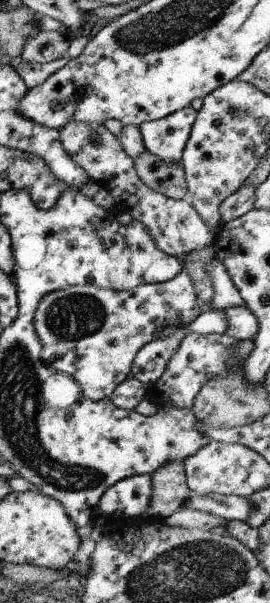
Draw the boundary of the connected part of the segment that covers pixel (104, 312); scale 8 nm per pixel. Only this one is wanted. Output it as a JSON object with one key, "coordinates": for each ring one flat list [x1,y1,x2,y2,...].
{"coordinates":[[182,270,168,281,129,290,107,290,82,283,64,286,40,300,33,326,41,343,42,361,71,375,79,383,84,397,97,402,109,398,117,385,131,376,135,353,150,343,161,328,187,328,202,311,194,284]]}

